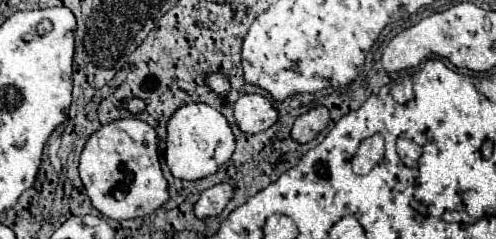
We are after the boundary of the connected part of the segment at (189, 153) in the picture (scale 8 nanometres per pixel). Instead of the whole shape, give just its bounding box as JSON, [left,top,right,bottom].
[165,103,235,181]

